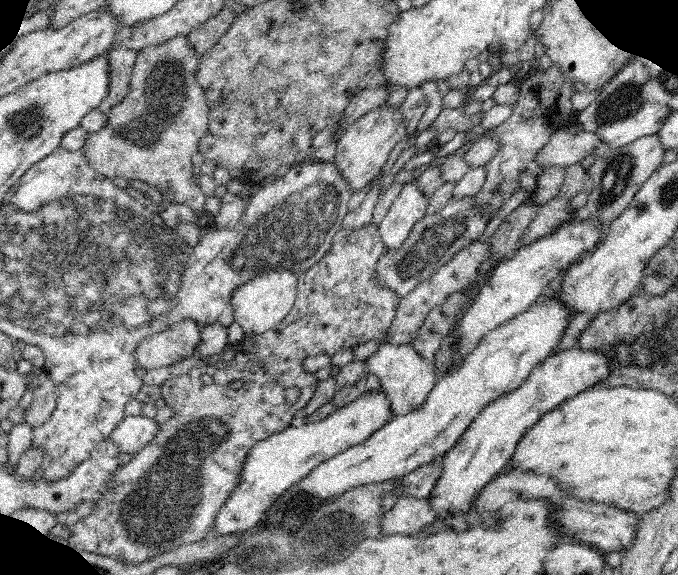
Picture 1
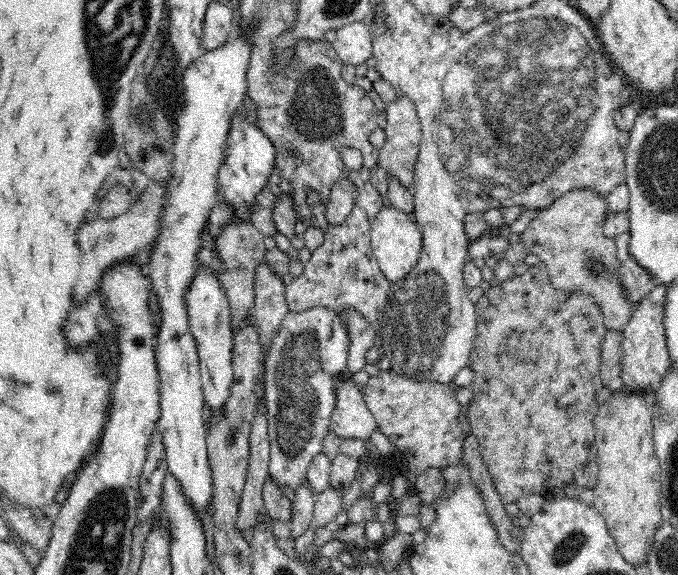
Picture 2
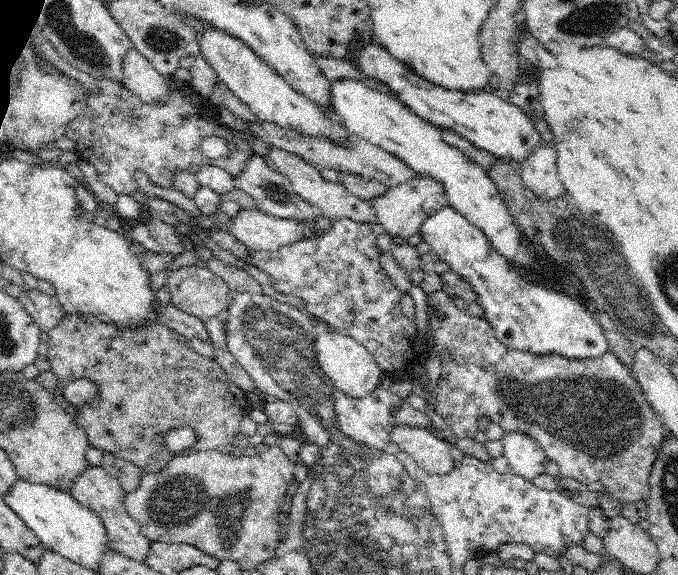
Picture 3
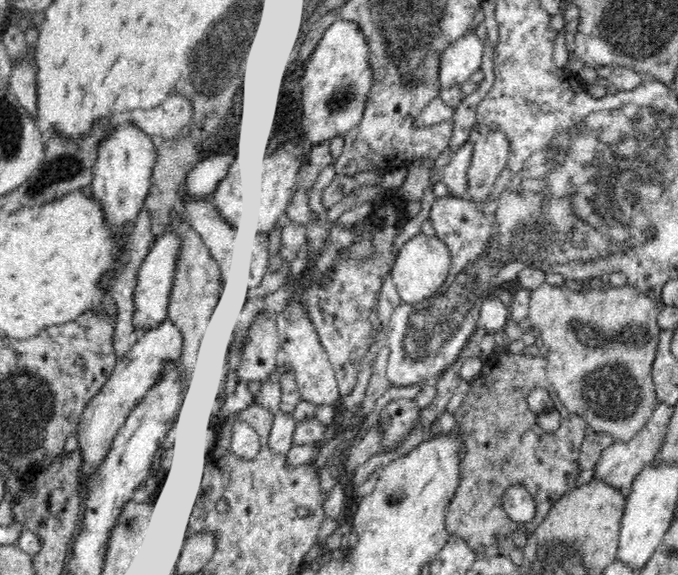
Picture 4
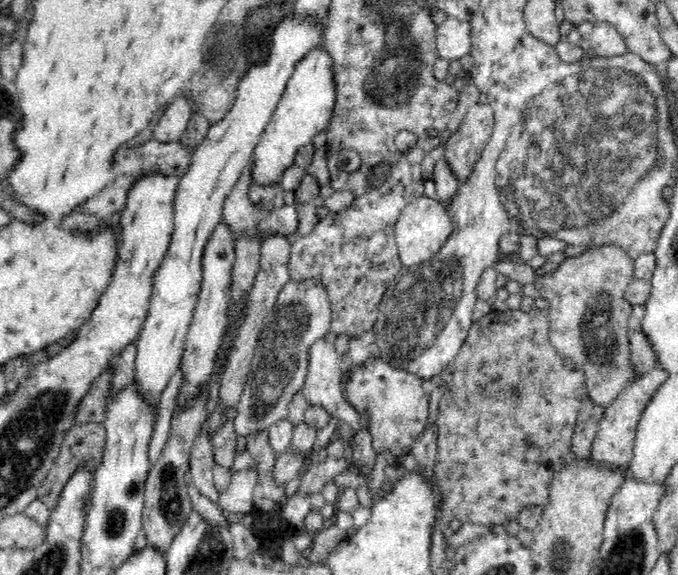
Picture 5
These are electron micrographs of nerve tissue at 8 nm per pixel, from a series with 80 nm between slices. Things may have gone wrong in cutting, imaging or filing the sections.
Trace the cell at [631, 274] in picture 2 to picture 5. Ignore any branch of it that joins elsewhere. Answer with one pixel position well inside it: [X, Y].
[643, 355]

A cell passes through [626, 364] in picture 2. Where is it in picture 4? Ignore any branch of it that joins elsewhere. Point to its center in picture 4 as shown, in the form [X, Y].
[618, 465]

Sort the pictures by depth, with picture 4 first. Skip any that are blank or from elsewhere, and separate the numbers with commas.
4, 3, 1, 5, 2

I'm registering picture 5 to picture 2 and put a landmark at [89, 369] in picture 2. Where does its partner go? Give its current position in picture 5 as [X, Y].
[89, 266]

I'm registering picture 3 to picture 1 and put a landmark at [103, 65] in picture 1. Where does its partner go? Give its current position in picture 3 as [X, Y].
[168, 568]

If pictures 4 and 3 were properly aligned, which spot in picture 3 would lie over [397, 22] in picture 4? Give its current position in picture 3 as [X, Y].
[578, 402]

